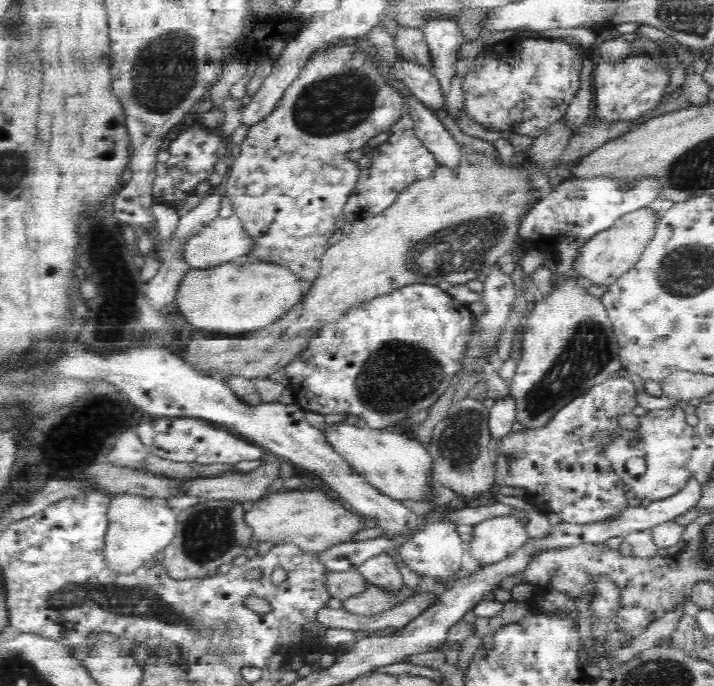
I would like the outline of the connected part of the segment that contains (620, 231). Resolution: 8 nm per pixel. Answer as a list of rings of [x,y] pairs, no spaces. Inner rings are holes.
[[[643,207],[621,216],[608,230],[596,234],[583,246],[580,256],[573,264],[573,270],[589,278],[593,284],[611,285],[618,276],[638,262],[643,250],[649,245],[655,235],[660,213],[651,207]]]

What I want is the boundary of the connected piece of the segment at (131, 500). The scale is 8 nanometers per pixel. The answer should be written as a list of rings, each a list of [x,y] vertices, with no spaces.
[[[130,493],[111,496],[107,510],[106,559],[114,570],[132,572],[144,560],[162,551],[176,532],[176,515],[165,499],[146,498]]]

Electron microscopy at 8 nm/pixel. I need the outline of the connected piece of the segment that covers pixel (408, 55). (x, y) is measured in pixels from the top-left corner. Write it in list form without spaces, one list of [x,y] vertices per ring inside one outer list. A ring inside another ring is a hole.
[[[398,24],[395,30],[395,39],[405,61],[432,68],[427,42],[420,27],[412,28]]]

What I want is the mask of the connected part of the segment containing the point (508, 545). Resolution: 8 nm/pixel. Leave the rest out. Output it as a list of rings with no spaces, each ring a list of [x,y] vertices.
[[[495,516],[472,525],[466,554],[479,566],[497,563],[519,550],[528,538],[522,521],[512,516]]]

